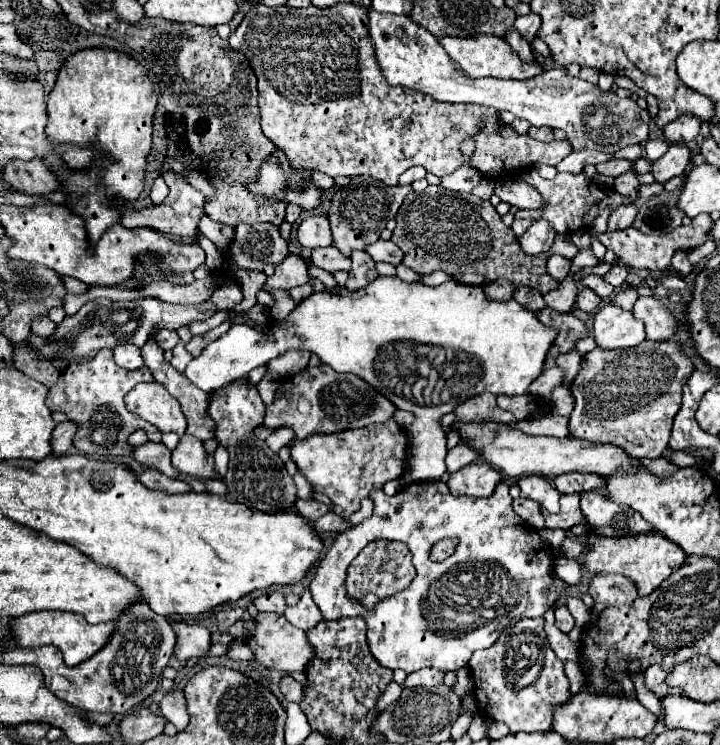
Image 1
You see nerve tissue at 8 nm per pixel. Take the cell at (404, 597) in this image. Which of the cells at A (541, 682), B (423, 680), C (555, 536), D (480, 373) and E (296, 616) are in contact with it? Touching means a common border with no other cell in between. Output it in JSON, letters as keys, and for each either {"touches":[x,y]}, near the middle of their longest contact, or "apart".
{"A":{"touches":[500,634]},"B":{"touches":[427,667]},"C":{"touches":[545,540]},"D":{"touches":[420,482]},"E":{"touches":[315,603]}}

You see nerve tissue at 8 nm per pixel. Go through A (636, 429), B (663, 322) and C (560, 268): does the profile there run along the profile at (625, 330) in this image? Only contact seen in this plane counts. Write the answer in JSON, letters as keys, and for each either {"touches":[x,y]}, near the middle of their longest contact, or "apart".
{"A":{"touches":[622,348]},"B":{"touches":[642,321]},"C":"apart"}

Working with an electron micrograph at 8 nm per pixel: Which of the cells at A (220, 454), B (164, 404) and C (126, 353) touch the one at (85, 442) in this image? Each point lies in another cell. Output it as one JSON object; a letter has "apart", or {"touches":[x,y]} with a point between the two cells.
{"A":"apart","B":{"touches":[137,414]},"C":{"touches":[123,366]}}

